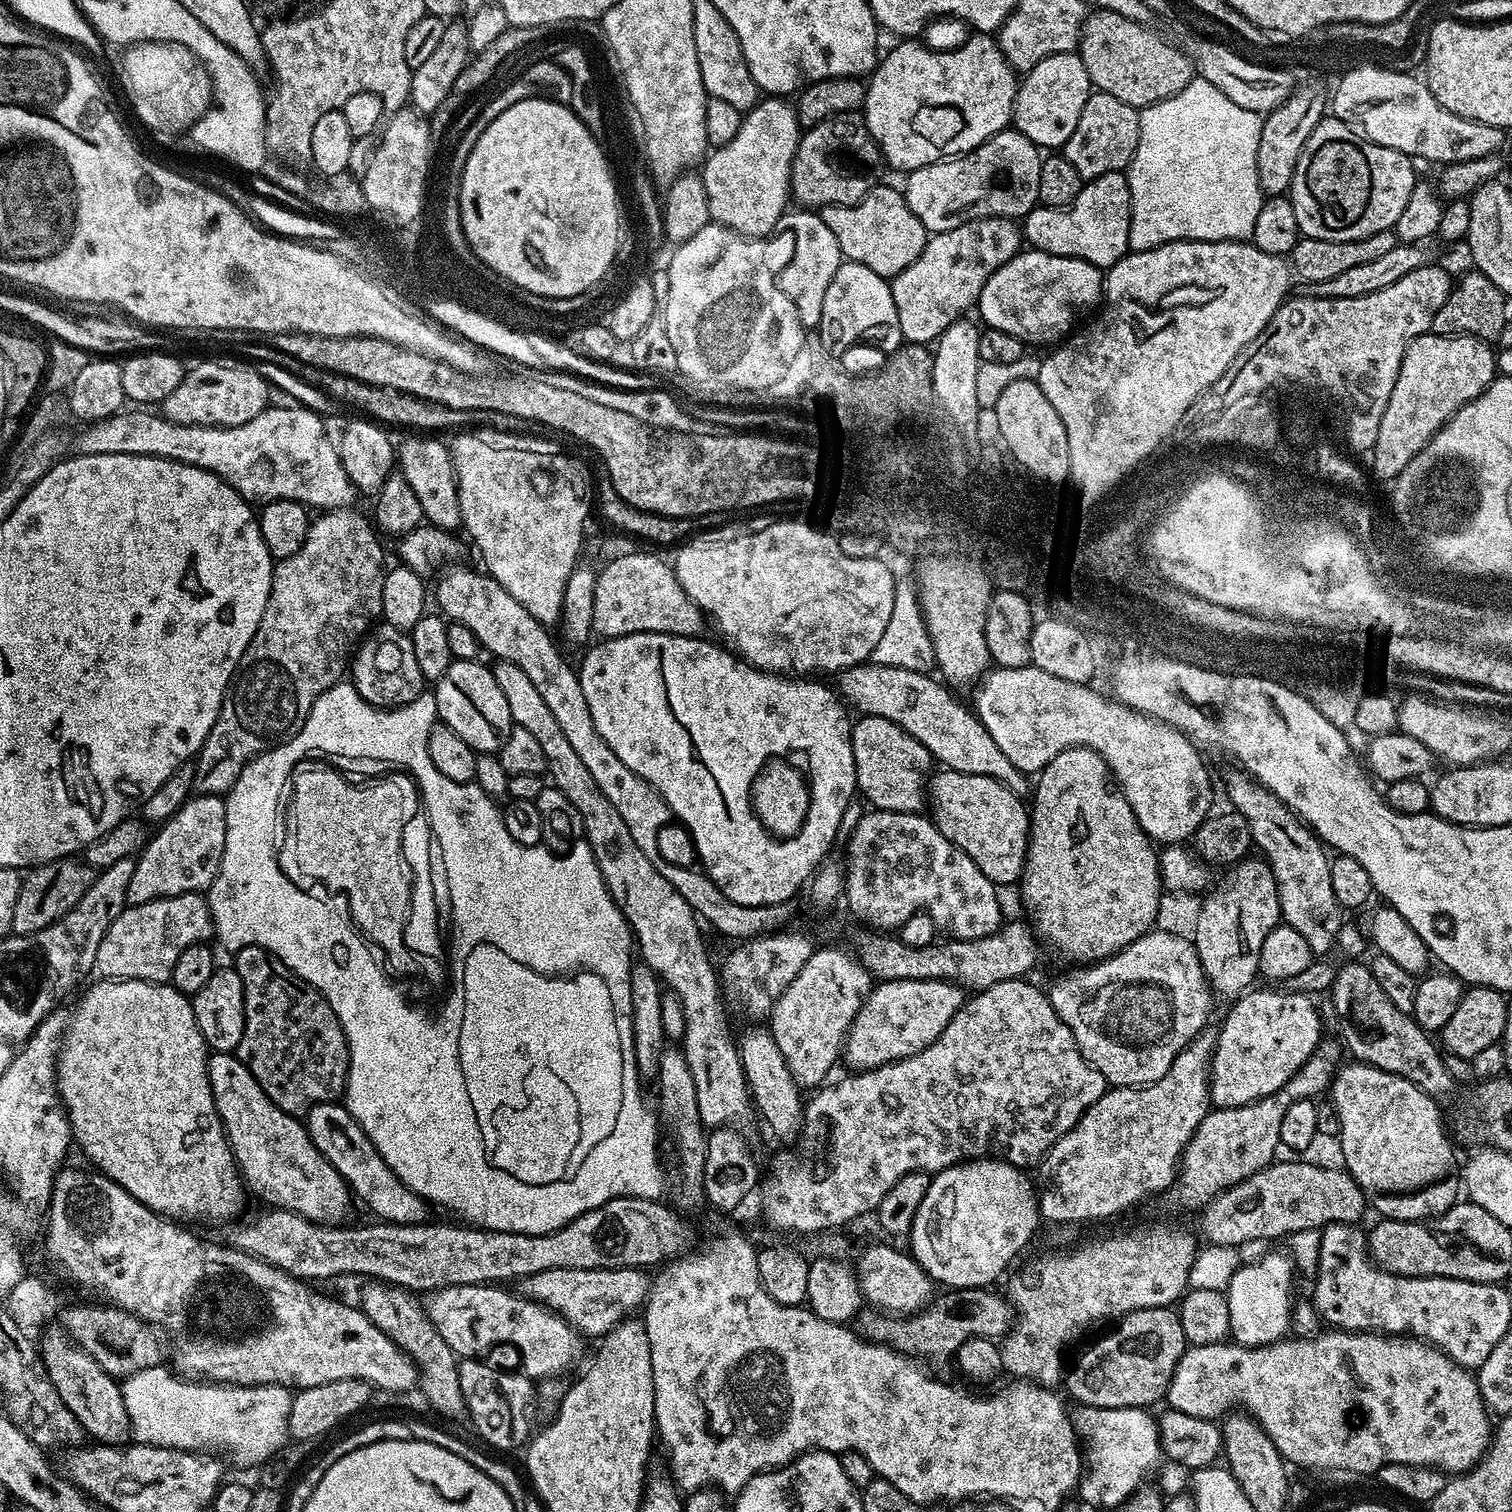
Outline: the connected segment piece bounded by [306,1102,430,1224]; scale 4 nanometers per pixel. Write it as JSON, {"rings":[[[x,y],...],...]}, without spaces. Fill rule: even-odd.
{"rings":[[[343,1103],[315,1104],[306,1113],[308,1136],[318,1146],[318,1150],[342,1174],[352,1189],[353,1197],[360,1200],[373,1212],[373,1217],[390,1224],[423,1224],[429,1219],[430,1205],[414,1190],[410,1190],[396,1177],[394,1170],[378,1154],[378,1150],[370,1142],[370,1138],[358,1126],[358,1122],[348,1113]]]}

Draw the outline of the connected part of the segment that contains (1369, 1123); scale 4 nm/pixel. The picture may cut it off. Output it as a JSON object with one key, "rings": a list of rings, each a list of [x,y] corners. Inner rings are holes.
{"rings":[[[1348,1062],[1345,1068],[1343,1065],[1343,1067],[1337,1071],[1336,1075],[1332,1077],[1330,1103],[1333,1108],[1336,1109],[1338,1121],[1341,1122],[1338,1144],[1340,1144],[1341,1154],[1344,1155],[1344,1161],[1342,1161],[1343,1167],[1356,1179],[1358,1186],[1364,1191],[1367,1203],[1371,1206],[1371,1209],[1373,1206],[1378,1212],[1376,1214],[1379,1217],[1396,1221],[1428,1220],[1435,1216],[1440,1216],[1457,1203],[1459,1197],[1457,1194],[1460,1194],[1460,1166],[1458,1160],[1456,1164],[1456,1156],[1446,1136],[1442,1116],[1437,1106],[1439,1103],[1435,1097],[1426,1094],[1420,1087],[1414,1086],[1412,1082],[1402,1078],[1400,1075],[1390,1074],[1389,1071],[1378,1070],[1369,1064]]]}

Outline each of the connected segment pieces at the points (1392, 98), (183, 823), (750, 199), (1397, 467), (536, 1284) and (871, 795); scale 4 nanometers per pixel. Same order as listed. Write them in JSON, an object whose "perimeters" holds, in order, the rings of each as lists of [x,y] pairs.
{"perimeters":[[[[1373,62],[1350,69],[1339,77],[1336,84],[1336,93],[1330,96],[1330,112],[1335,119],[1341,120],[1354,132],[1359,132],[1365,140],[1376,145],[1386,146],[1387,149],[1398,150],[1410,158],[1426,158],[1438,166],[1457,164],[1460,161],[1473,161],[1476,158],[1495,155],[1504,142],[1505,129],[1486,126],[1477,120],[1464,119],[1460,115],[1446,110],[1433,96],[1427,83],[1420,77],[1416,78],[1406,72],[1398,72]]],[[[193,794],[175,814],[168,817],[155,829],[154,835],[144,845],[136,860],[136,869],[130,878],[128,904],[145,904],[151,900],[161,900],[167,896],[177,896],[187,892],[207,893],[220,869],[222,854],[226,846],[226,806],[224,796],[202,796]]],[[[784,98],[761,99],[748,109],[732,141],[707,153],[702,175],[715,223],[753,238],[768,238],[777,231],[790,204],[790,170],[802,135],[795,107],[788,103]]],[[[1427,331],[1424,335],[1411,340],[1406,346],[1401,362],[1401,370],[1390,393],[1390,400],[1382,415],[1381,425],[1374,433],[1376,445],[1372,448],[1372,468],[1388,482],[1395,481],[1400,471],[1430,442],[1437,430],[1451,418],[1459,408],[1466,406],[1478,394],[1491,386],[1498,375],[1496,352],[1493,345],[1477,336],[1440,336],[1437,332]]],[[[595,1268],[594,1270],[542,1270],[542,1274],[530,1274],[519,1281],[519,1295],[527,1296],[543,1308],[556,1312],[583,1337],[603,1338],[612,1329],[643,1309],[650,1289],[650,1276],[639,1268]]],[[[861,715],[859,719],[852,726],[852,753],[859,795],[881,812],[923,813],[926,781],[934,768],[930,750],[926,750],[918,738],[906,734],[902,726],[894,726],[890,718]]]]}

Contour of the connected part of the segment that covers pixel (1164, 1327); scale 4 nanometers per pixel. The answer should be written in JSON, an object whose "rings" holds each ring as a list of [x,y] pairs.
{"rings":[[[1171,1307],[1167,1308],[1143,1308],[1142,1310],[1134,1310],[1133,1312],[1127,1312],[1125,1316],[1119,1317],[1116,1329],[1113,1330],[1109,1336],[1104,1336],[1101,1338],[1097,1344],[1092,1344],[1084,1353],[1080,1356],[1080,1361],[1076,1365],[1069,1367],[1066,1372],[1066,1384],[1068,1380],[1068,1392],[1077,1401],[1077,1405],[1086,1408],[1142,1408],[1147,1409],[1148,1404],[1156,1404],[1159,1400],[1163,1401],[1168,1394],[1168,1387],[1172,1381],[1172,1375],[1174,1370],[1178,1366],[1178,1362],[1182,1358],[1184,1349],[1186,1347],[1186,1341],[1184,1335],[1182,1334],[1182,1322],[1180,1321],[1179,1311],[1173,1310]]]}

